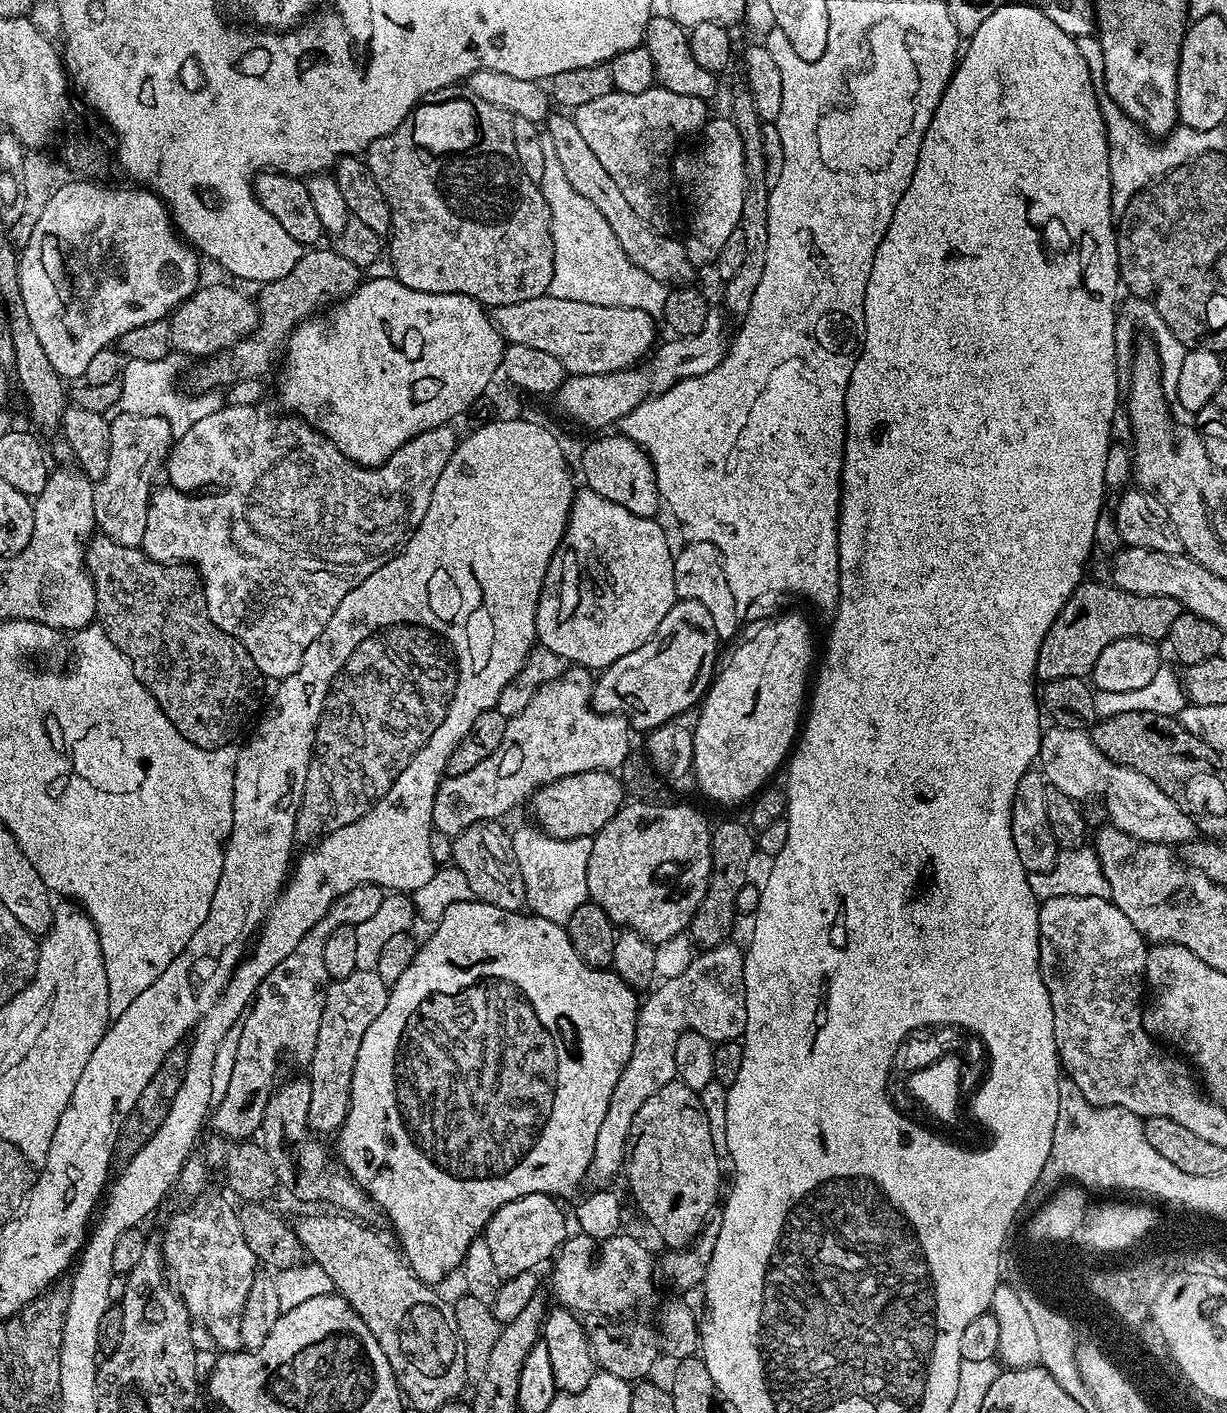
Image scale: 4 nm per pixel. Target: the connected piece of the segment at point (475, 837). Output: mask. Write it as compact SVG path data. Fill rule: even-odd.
M483 820L462 830L452 841L451 863L462 870L462 874L466 874L466 882L470 882L475 899L502 910L519 912L525 907L524 899L529 899L530 890L524 884L509 829L504 829L502 825L494 820Z

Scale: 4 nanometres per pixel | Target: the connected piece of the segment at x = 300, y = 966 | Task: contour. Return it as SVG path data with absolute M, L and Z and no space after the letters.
M374 884L346 890L346 894L335 900L330 910L326 910L322 919L307 932L302 942L294 946L292 953L282 958L282 962L278 962L270 974L266 974L239 1023L241 1034L226 1094L215 1101L210 1112L210 1128L212 1124L211 1131L215 1135L241 1142L255 1137L262 1126L266 1106L278 1087L276 1075L280 1072L280 1056L301 1056L308 1060L315 1052L317 1055L322 1040L319 1027L322 1026L324 993L330 983L326 962L322 959L322 946L326 946L326 938L330 938L338 926L355 926L373 917L385 895L385 889Z

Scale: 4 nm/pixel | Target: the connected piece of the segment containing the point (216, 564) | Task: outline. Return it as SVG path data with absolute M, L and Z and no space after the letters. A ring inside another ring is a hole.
M231 404L214 410L214 414L206 414L206 418L194 422L194 426L186 430L186 434L175 437L166 461L168 484L161 488L159 485L148 501L142 551L151 560L187 562L193 565L200 573L200 579L204 581L204 595L208 598L209 609L214 610L216 625L238 642L242 642L242 646L246 646L261 677L268 679L269 676L272 682L279 682L294 674L298 666L302 666L302 658L310 642L314 642L314 638L318 638L318 634L326 630L326 622L330 622L334 610L338 610L338 602L342 602L342 598L346 598L346 594L350 594L350 590L357 588L363 580L370 578L374 570L386 566L386 562L390 562L390 558L394 558L407 544L416 527L422 522L430 506L430 498L434 498L434 486L442 470L446 470L446 462L450 462L454 454L458 435L456 436L452 426L423 432L402 445L386 463L376 468L363 468L361 464L344 457L342 450L338 450L334 442L330 442L322 433L313 430L305 420L295 415L279 416L276 412L255 408L252 404Z

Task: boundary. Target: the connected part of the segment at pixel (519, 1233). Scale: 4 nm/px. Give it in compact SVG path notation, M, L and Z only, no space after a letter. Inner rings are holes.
M544 1192L526 1194L522 1198L514 1198L514 1202L506 1202L490 1218L482 1238L486 1246L490 1246L494 1263L498 1265L498 1274L502 1278L539 1269L539 1264L543 1260L551 1261L560 1245L568 1239L570 1229L564 1221L563 1210L556 1202L556 1196L548 1196Z

